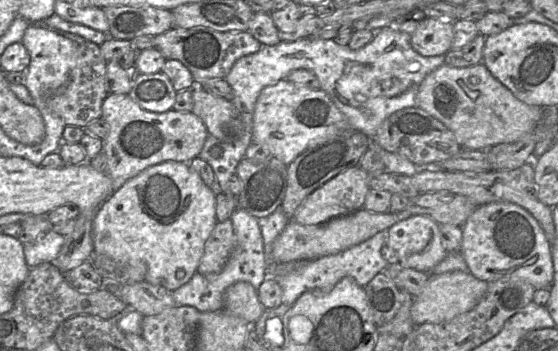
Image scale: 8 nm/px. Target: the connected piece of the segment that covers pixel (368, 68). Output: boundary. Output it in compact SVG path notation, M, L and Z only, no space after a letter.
M394 26L375 31L371 42L358 50L352 50L348 45L341 46L333 39L303 38L291 42L280 41L274 46L263 45L256 53L238 59L225 77L233 90L231 102L243 124L242 136L233 143L225 143L209 134L198 157L213 169L217 192L232 194L229 180L252 143L254 109L264 88L286 79L295 70L312 71L318 77L321 89L344 114L352 129L374 138L381 123L391 114L416 107L422 81L444 63L444 54L425 57L417 53L411 45L411 35Z

